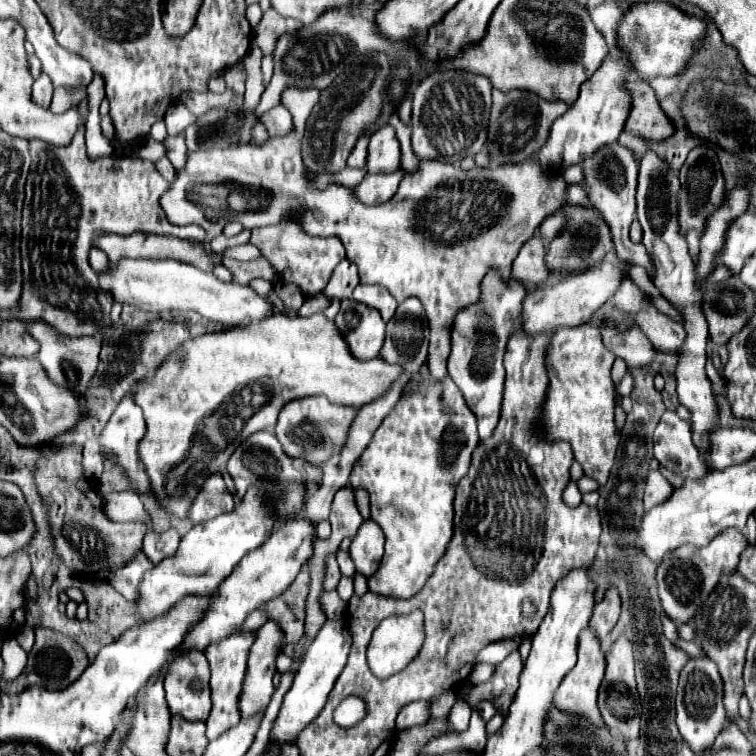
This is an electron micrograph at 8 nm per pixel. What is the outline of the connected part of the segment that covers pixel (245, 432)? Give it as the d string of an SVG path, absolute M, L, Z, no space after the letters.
M277 314L269 320L257 322L257 326L253 324L245 328L229 328L187 340L155 370L153 378L141 380L139 388L135 390L135 404L141 406L147 425L138 452L141 462L145 464L145 472L151 478L151 488L161 506L187 518L193 498L201 488L201 482L165 484L165 480L167 474L173 472L177 464L189 460L193 452L197 452L195 472L215 474L225 468L229 456L233 454L233 448L237 448L241 440L249 438L249 434L259 430L273 430L277 414L287 402L295 398L325 394L333 404L361 408L371 400L383 396L399 374L401 366L387 364L381 358L367 362L353 358L347 348L347 342L343 340L335 324L323 314L313 314L309 318L291 318L285 314Z

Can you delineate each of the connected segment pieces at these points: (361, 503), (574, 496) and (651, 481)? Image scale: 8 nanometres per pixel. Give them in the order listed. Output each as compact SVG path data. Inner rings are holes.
M355 490L355 502L363 518L368 520L370 518L370 507L367 492L365 492L365 490Z
M575 482L567 484L567 488L565 488L565 492L563 492L563 502L569 504L569 506L581 504L581 492L579 492L579 488L577 488Z
M659 470L649 472L645 484L647 484L647 486L645 486L645 496L643 496L643 506L645 506L645 510L651 510L653 506L663 504L663 502L671 496L671 492L673 492L671 484L661 476Z

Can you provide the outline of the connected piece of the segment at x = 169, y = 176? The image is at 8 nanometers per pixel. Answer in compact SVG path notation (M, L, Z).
M163 157L156 162L155 167L164 179L170 183L173 182L176 176L176 170L167 157Z

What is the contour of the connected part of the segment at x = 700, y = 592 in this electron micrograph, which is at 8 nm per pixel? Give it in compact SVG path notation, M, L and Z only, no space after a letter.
M737 530L729 532L719 532L705 548L695 548L695 546L681 546L673 552L669 552L669 568L667 568L667 558L663 564L657 568L657 588L659 588L659 600L669 616L669 612L675 612L677 624L683 624L693 618L693 614L701 608L703 600L709 596L709 592L715 588L717 580L721 574L731 574L737 568L741 552L747 548L743 542L743 536Z

